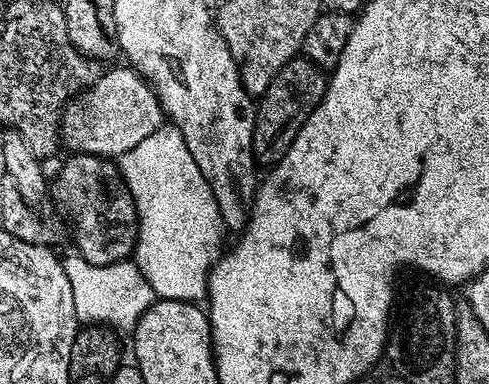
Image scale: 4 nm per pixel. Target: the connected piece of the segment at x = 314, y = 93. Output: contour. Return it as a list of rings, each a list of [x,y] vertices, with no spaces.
[[[303,55],[295,56],[273,74],[262,90],[263,98],[258,98],[255,130],[251,136],[251,151],[260,166],[274,167],[285,156],[305,119],[322,103],[327,83],[324,70]]]

